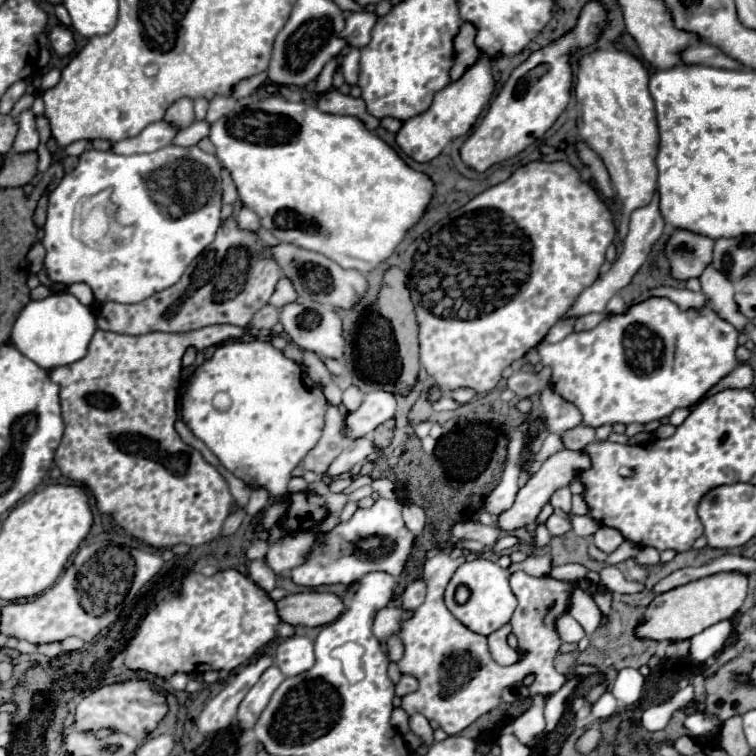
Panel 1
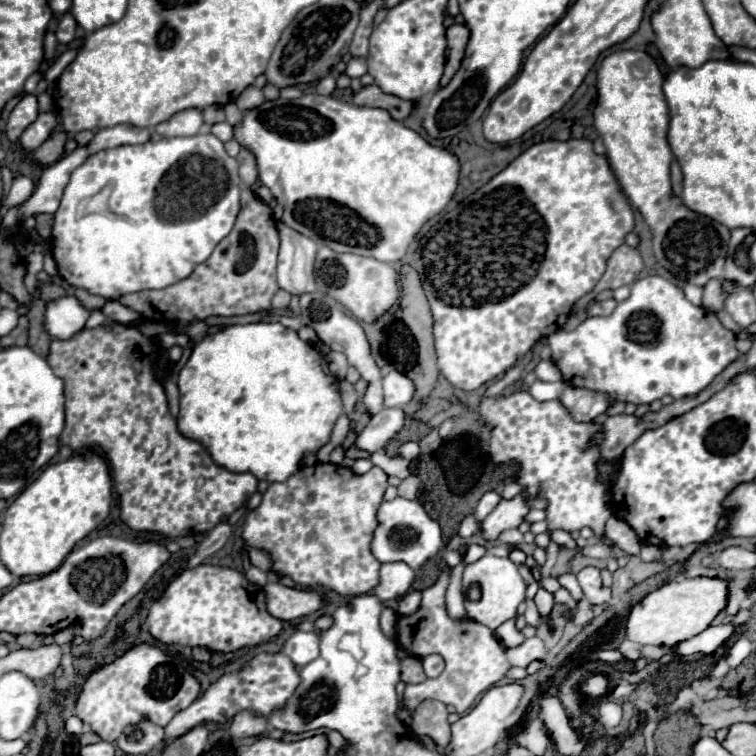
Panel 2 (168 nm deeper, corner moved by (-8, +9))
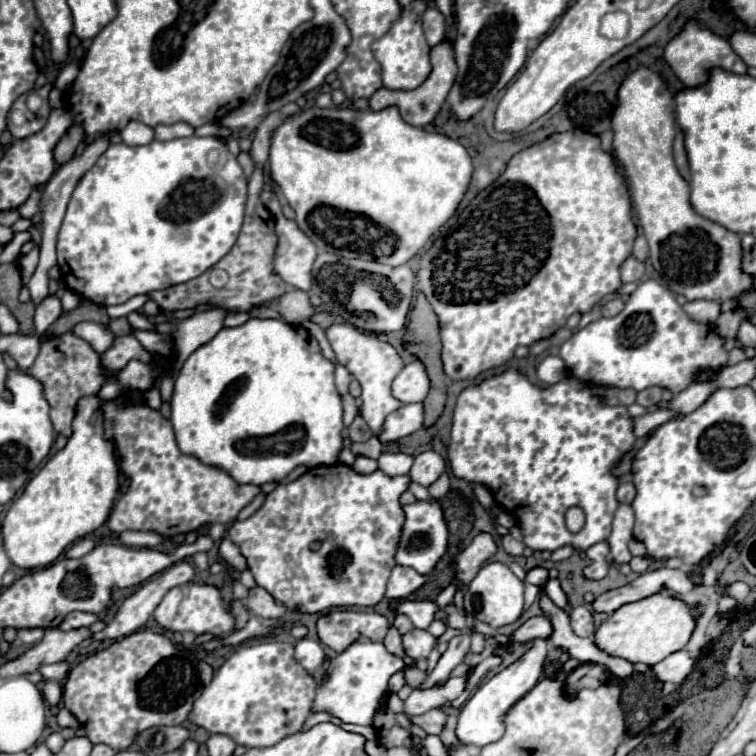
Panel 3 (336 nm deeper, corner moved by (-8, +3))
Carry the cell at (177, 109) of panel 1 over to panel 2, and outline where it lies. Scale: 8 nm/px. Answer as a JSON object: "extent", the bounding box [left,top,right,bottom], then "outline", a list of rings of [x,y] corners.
{"extent":[155,108,203,136],"outline":[[[185,108],[173,114],[169,120],[155,126],[161,136],[193,136],[203,128],[203,116],[197,108]]]}

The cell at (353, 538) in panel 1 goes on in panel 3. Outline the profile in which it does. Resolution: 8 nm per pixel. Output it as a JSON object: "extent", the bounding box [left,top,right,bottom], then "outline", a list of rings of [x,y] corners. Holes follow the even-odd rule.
{"extent":[397,498,449,574],"outline":[[[427,498],[409,506],[403,506],[405,514],[407,514],[407,522],[403,526],[403,536],[399,542],[399,550],[397,550],[397,564],[403,566],[411,566],[415,568],[419,574],[429,574],[435,564],[439,562],[439,558],[445,554],[447,550],[447,540],[449,540],[449,530],[447,530],[447,522],[443,518],[443,508],[439,504],[439,500],[435,498]],[[419,534],[425,534],[425,542],[413,542],[413,538],[421,538]]]}

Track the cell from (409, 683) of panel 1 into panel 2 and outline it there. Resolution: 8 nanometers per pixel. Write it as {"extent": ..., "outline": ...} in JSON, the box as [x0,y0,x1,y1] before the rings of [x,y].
{"extent":[421,654,443,678],"outline":[[[435,654],[425,656],[425,658],[421,660],[421,664],[423,664],[423,670],[425,670],[425,674],[427,674],[429,678],[439,676],[439,672],[443,670],[443,658],[441,658],[441,656],[435,656]]]}

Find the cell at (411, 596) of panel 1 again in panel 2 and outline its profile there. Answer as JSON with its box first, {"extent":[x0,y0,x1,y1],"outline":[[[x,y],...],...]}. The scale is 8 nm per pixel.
{"extent":[399,590,421,614],"outline":[[[409,590],[401,600],[399,600],[399,614],[413,614],[421,604],[421,592],[419,590]]]}

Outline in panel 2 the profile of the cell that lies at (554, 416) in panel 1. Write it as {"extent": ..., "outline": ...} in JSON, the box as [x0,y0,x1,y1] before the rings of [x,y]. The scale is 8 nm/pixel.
{"extent":[559,386,611,422],"outline":[[[567,386],[559,402],[567,408],[567,412],[575,422],[591,422],[611,406],[605,394],[587,388],[575,388],[575,386]]]}

